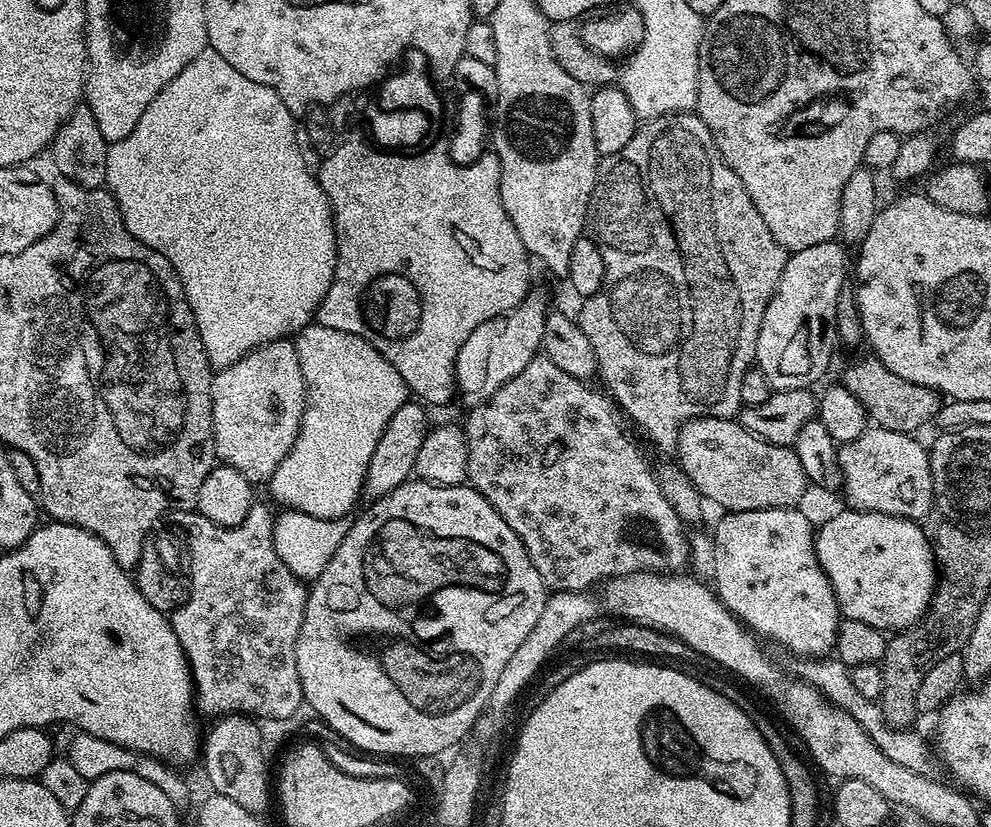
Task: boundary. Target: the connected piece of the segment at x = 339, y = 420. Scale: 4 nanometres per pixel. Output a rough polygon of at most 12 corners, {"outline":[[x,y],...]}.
{"outline":[[295,333],[308,387],[280,506],[355,509],[371,455],[409,399],[358,334]]}

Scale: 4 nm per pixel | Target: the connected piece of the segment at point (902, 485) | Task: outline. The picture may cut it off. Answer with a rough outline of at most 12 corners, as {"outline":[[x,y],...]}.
{"outline":[[868,427],[839,445],[853,512],[924,522],[928,448]]}

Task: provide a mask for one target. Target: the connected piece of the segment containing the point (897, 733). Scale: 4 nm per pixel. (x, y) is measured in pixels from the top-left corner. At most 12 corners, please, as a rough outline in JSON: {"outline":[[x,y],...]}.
{"outline":[[804,658],[795,675],[849,712],[898,766],[929,771],[916,730],[893,728],[847,664]]}

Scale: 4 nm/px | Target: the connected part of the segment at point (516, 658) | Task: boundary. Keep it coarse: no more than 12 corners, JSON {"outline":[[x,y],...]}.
{"outline":[[552,592],[534,630],[498,676],[502,715],[550,654],[598,615],[590,592]]}

